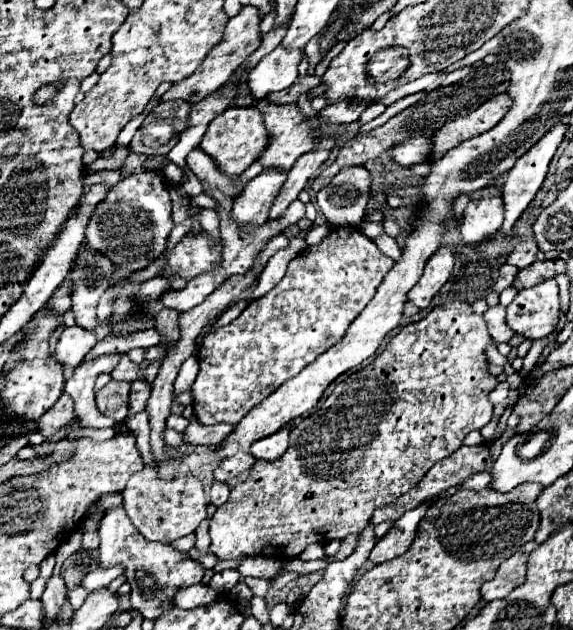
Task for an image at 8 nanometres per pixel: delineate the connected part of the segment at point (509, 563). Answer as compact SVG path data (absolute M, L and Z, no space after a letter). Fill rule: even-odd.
M536 541L526 543L520 551L516 551L510 559L506 559L496 577L492 581L486 581L482 585L482 597L486 601L494 601L494 599L504 599L508 593L512 593L516 587L520 587L526 581L526 563L530 553L538 547Z

